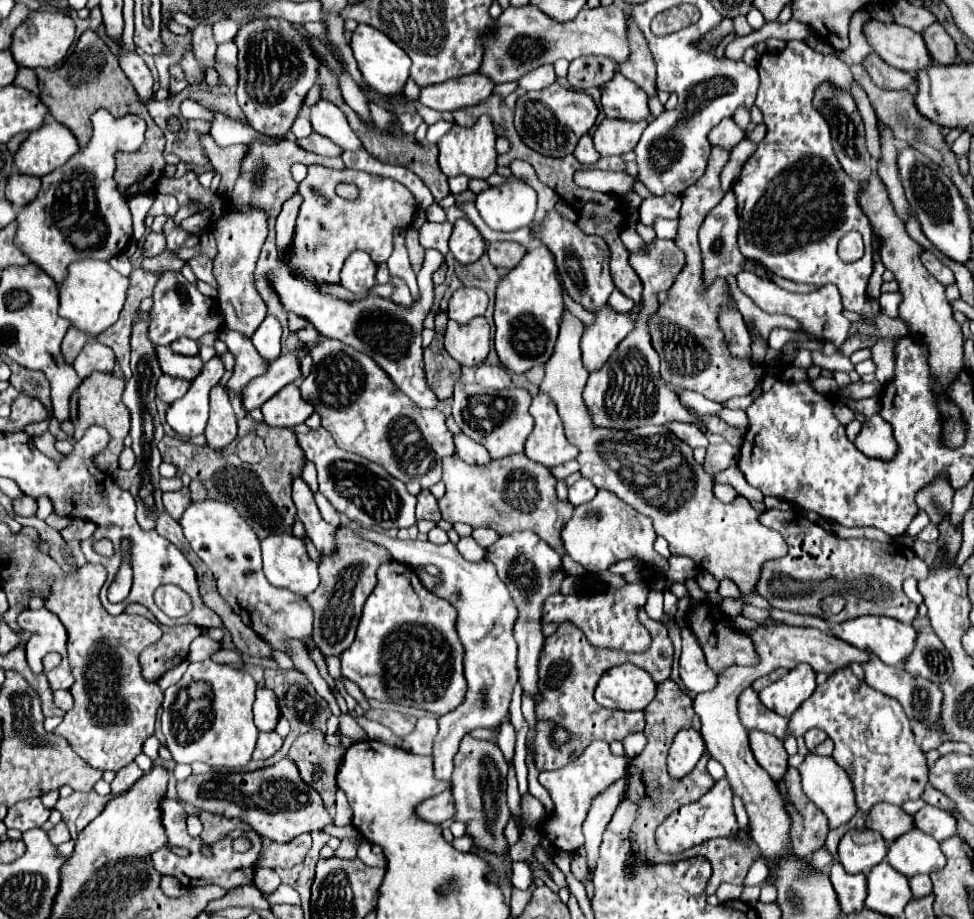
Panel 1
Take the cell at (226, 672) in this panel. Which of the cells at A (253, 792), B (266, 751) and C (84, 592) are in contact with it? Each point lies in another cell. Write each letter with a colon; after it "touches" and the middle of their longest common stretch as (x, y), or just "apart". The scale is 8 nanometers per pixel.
A: touches (224, 767)
B: touches (255, 743)
C: touches (163, 699)

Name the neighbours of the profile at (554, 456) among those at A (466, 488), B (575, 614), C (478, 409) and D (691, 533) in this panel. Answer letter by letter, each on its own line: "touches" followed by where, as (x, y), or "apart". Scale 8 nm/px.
A: touches (535, 461)
B: apart
C: touches (533, 420)
D: touches (561, 420)

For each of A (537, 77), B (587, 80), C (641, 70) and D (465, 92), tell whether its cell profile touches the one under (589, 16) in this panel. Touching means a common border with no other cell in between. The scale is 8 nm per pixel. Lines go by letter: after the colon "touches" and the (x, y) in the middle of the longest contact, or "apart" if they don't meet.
A: touches (534, 68)
B: touches (596, 55)
C: touches (628, 42)
D: touches (486, 76)

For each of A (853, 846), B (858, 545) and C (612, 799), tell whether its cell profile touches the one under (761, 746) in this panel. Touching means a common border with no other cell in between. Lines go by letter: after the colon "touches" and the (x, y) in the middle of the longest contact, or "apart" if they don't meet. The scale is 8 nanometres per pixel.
A: apart
B: apart
C: apart

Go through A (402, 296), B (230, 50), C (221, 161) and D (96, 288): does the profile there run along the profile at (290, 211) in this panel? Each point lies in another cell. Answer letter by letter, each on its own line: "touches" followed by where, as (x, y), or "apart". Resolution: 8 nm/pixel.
A: apart
B: apart
C: apart
D: apart

